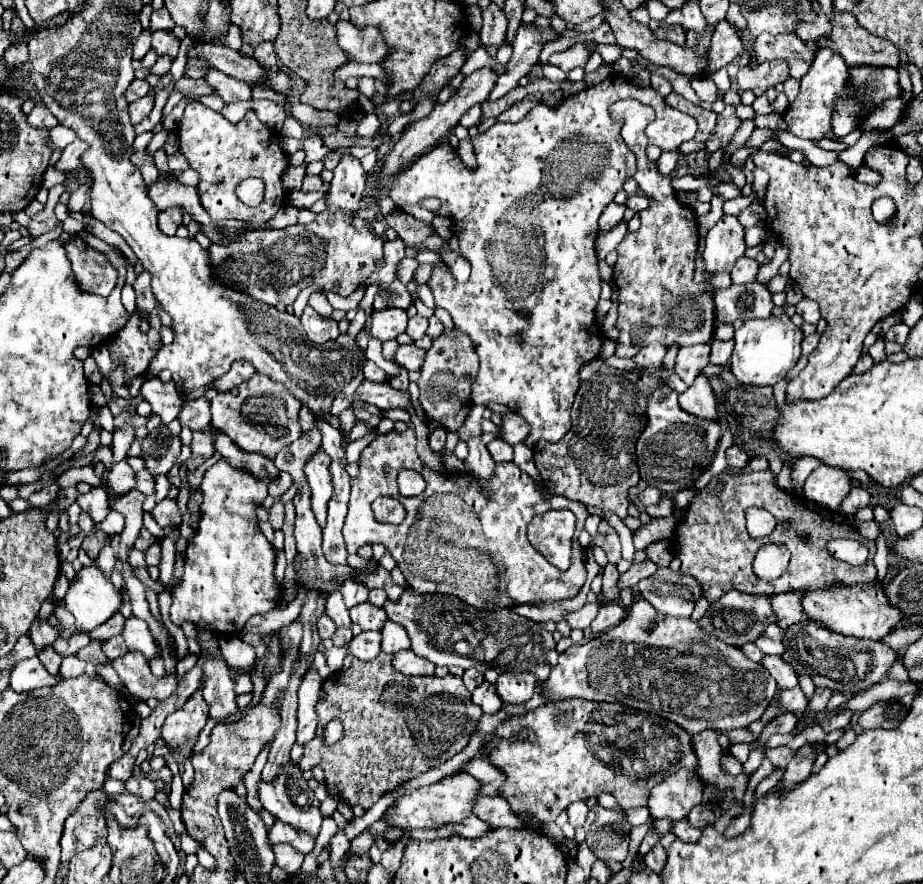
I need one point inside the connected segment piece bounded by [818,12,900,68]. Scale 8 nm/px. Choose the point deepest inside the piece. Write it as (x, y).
(855, 44)

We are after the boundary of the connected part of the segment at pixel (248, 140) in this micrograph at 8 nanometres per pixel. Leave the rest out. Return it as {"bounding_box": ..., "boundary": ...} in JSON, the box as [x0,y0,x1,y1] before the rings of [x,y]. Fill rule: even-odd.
{"bounding_box":[178,100,288,228],"boundary":[[[192,100],[188,102],[184,116],[178,124],[178,138],[180,154],[188,160],[190,168],[196,170],[200,176],[198,184],[200,204],[204,204],[206,212],[214,220],[238,218],[250,222],[254,228],[264,228],[264,224],[286,204],[282,174],[288,168],[288,158],[284,150],[276,144],[274,132],[270,132],[252,110],[246,112],[246,118],[242,118],[238,124],[232,124],[220,112],[206,108],[198,100]],[[258,172],[266,184],[266,198],[260,206],[248,208],[236,198],[234,190],[242,180],[258,176]]]}

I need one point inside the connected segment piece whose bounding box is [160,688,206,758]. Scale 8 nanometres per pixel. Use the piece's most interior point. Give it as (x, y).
(180, 731)

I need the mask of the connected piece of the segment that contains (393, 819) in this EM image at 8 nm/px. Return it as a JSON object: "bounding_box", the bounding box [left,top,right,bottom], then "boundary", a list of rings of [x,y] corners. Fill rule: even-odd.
{"bounding_box":[384,772,480,828],"boundary":[[[460,772],[450,778],[424,788],[416,788],[410,794],[400,794],[384,812],[384,820],[396,828],[440,828],[448,822],[462,822],[472,814],[472,804],[478,798],[480,784],[466,772]]]}

